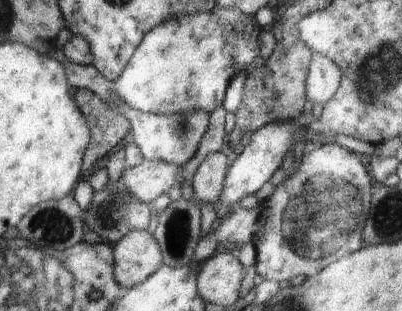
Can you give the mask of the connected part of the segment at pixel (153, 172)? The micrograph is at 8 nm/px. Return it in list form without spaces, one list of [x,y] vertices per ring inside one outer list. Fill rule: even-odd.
[[[145,160],[135,167],[125,166],[120,182],[132,198],[152,204],[160,194],[168,194],[180,180],[184,165]]]

